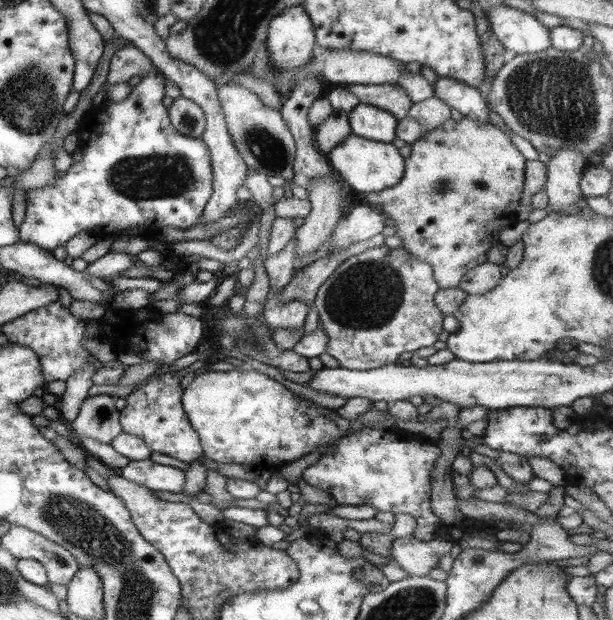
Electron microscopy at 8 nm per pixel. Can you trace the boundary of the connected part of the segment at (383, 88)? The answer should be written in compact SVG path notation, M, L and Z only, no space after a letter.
M349 84L347 88L353 91L361 104L371 104L384 109L395 116L398 121L405 119L413 105L411 97L402 86L394 84Z

